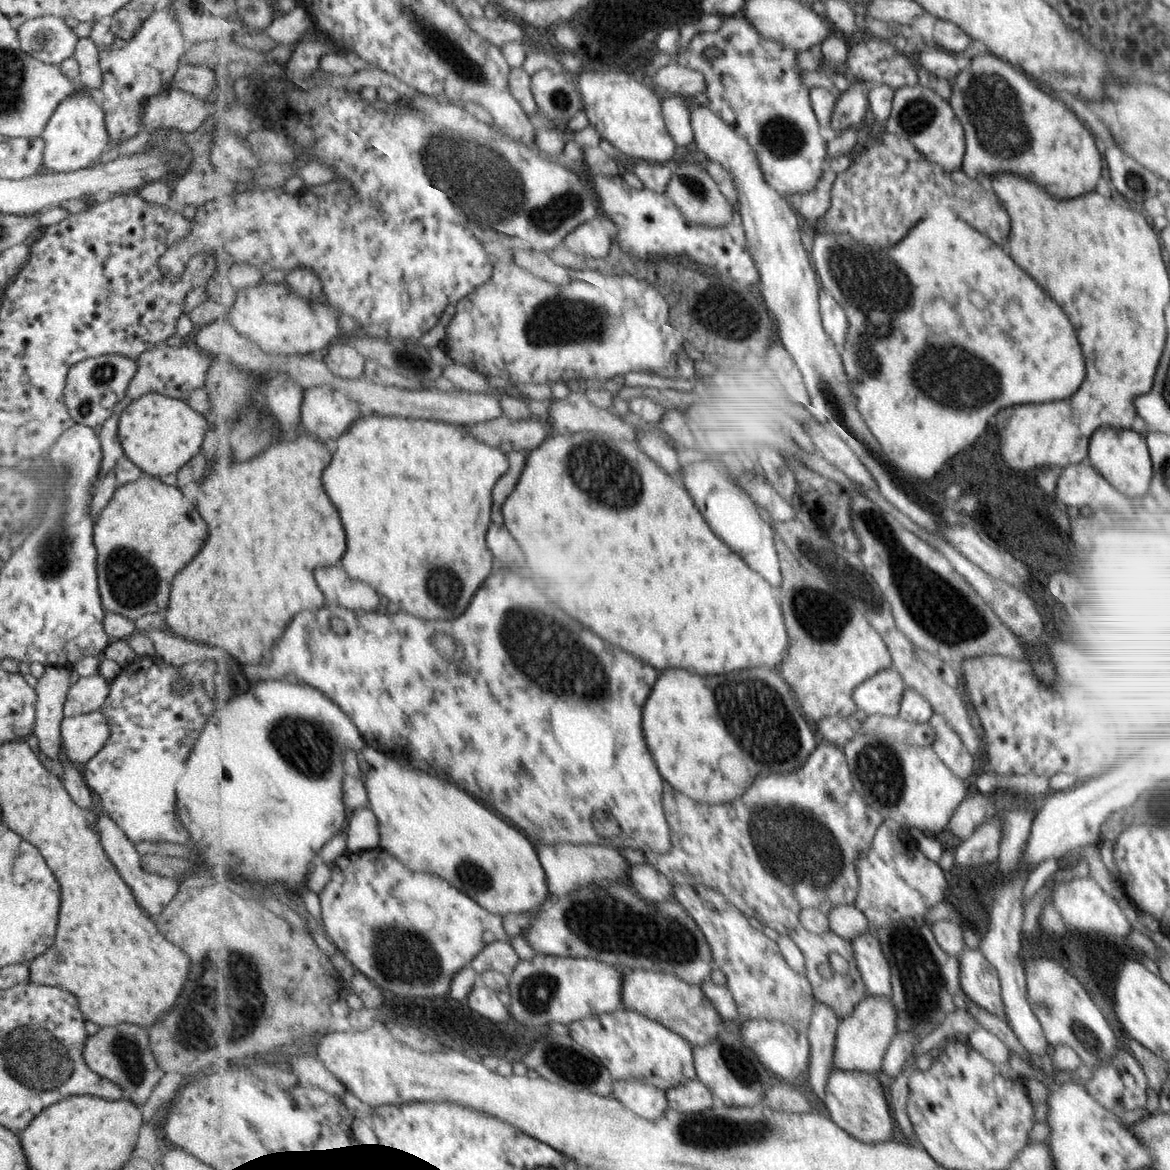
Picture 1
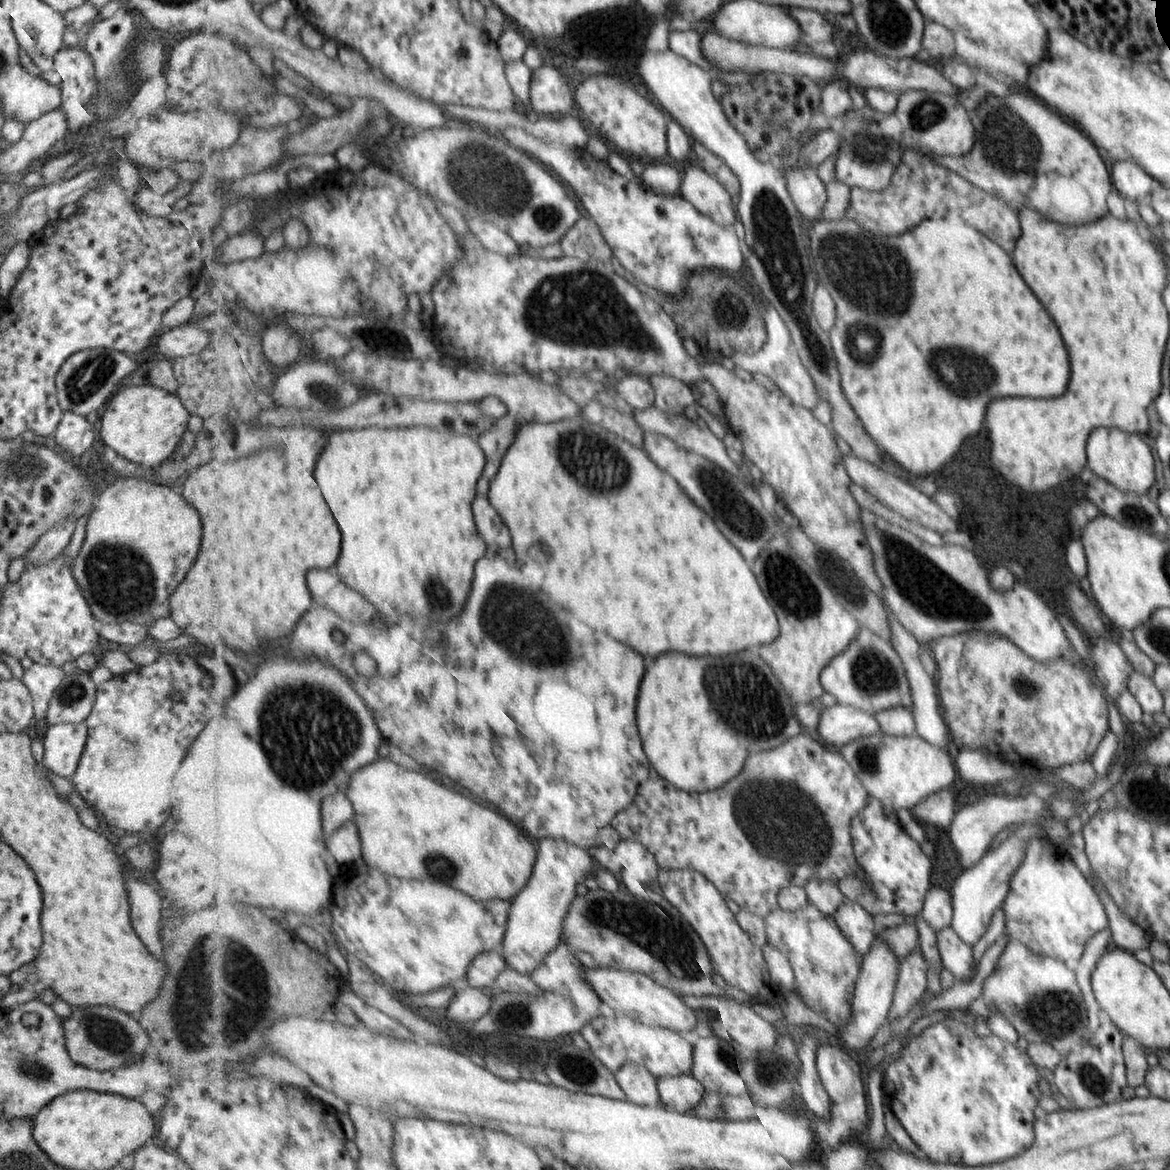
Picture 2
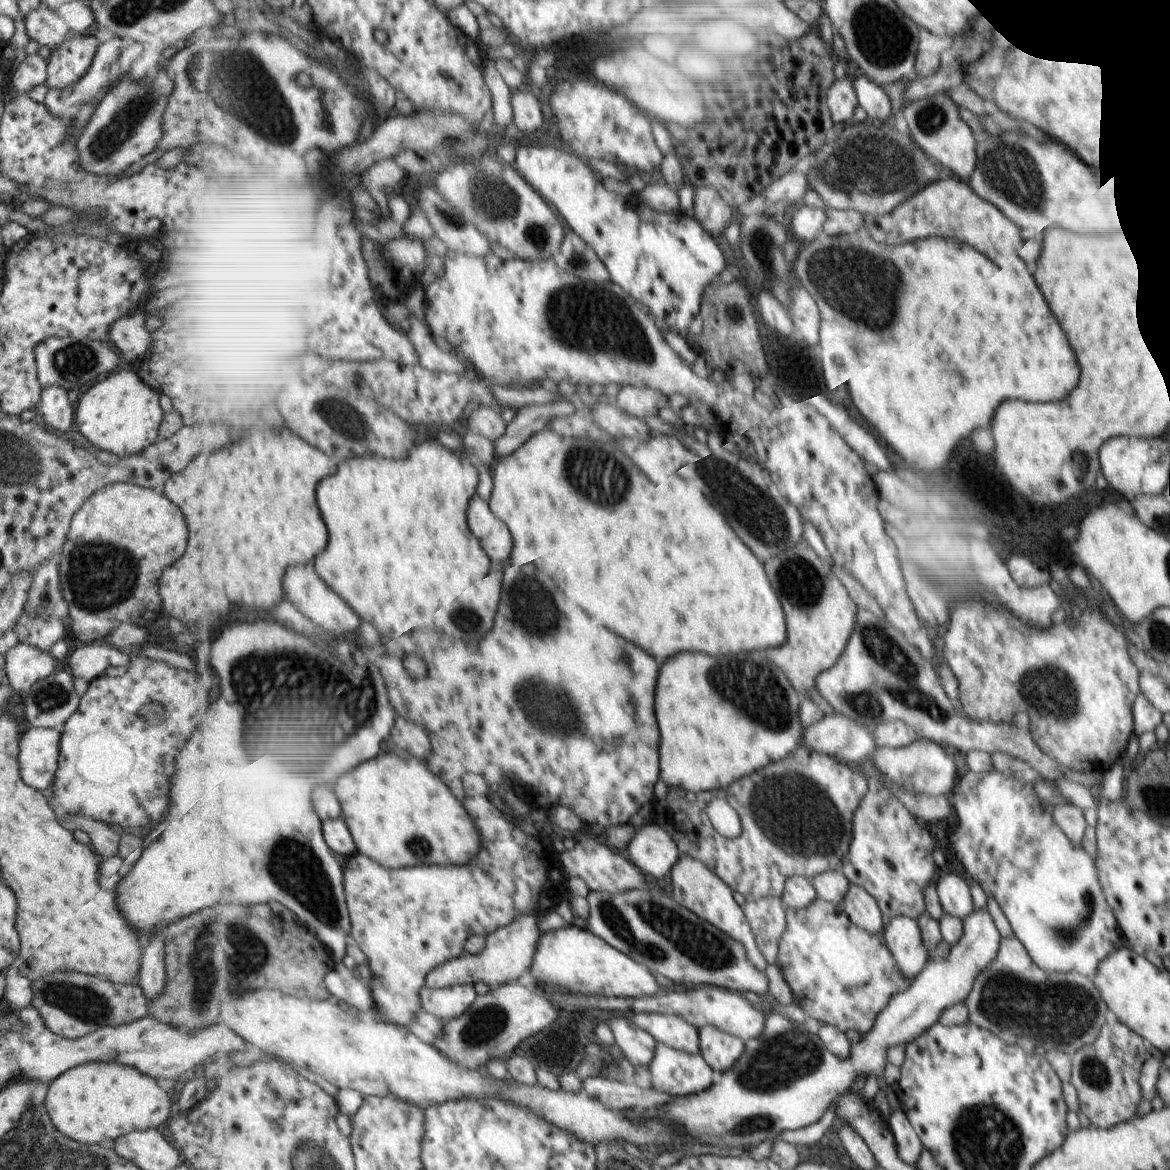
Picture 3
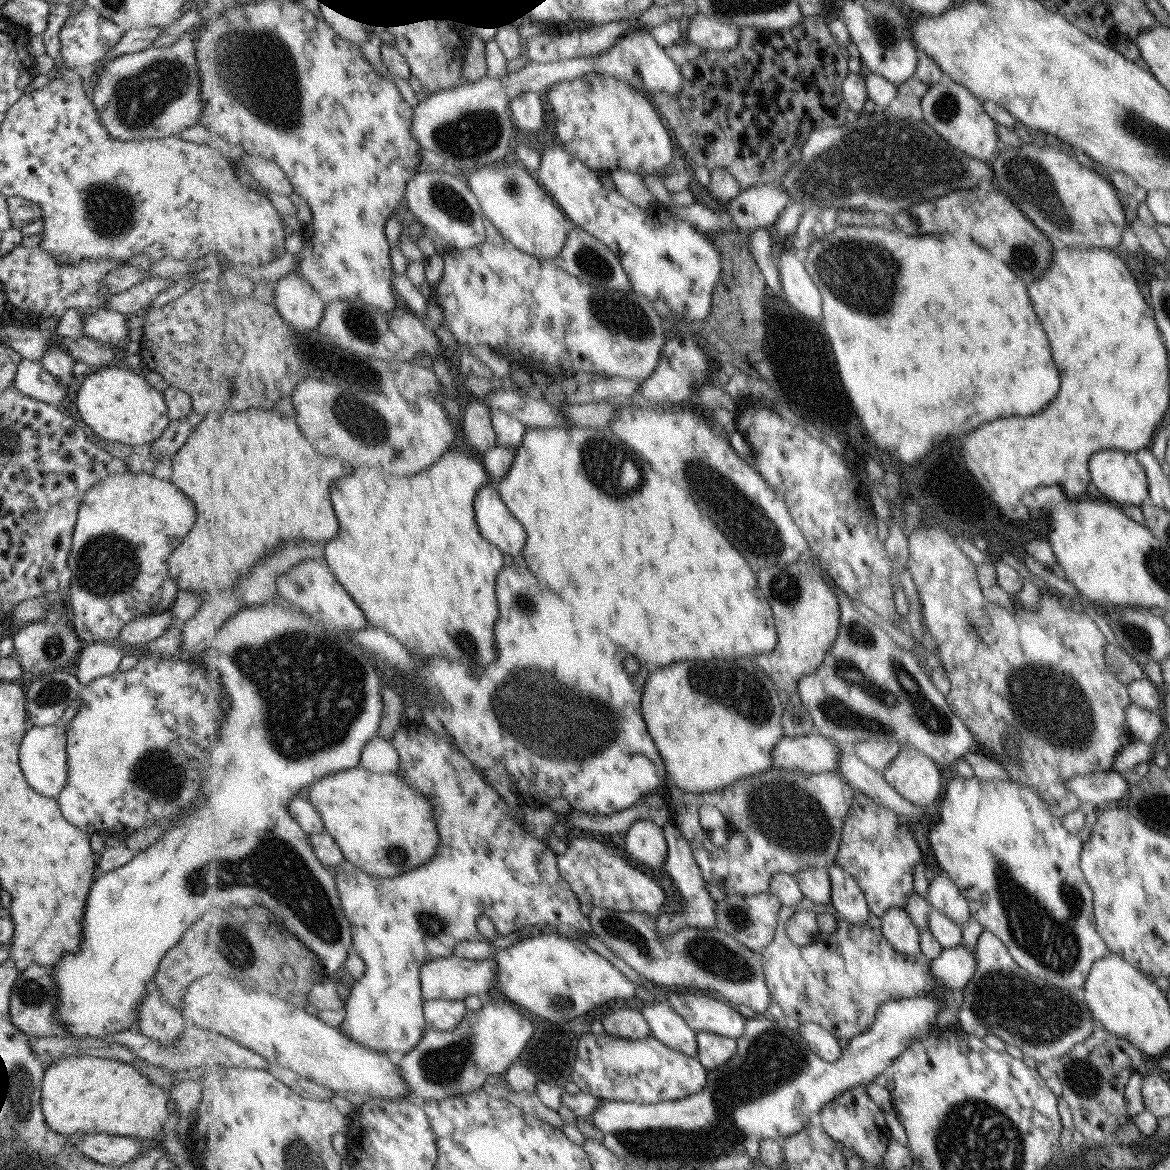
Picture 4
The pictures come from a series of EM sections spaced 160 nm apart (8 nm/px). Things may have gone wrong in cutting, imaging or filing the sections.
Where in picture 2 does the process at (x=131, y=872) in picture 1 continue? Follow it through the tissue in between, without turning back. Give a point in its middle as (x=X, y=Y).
(x=145, y=905)

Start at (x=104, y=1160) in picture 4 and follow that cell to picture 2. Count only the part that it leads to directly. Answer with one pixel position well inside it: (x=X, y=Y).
(x=156, y=1169)

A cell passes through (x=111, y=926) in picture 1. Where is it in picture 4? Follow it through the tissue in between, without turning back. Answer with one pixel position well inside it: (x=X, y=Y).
(x=46, y=865)

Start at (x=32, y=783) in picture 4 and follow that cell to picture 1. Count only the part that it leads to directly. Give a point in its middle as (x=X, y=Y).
(x=82, y=736)

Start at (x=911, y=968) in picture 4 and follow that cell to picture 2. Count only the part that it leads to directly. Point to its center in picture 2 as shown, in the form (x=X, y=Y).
(x=826, y=965)

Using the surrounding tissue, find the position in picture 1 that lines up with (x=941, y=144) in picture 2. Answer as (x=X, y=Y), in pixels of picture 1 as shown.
(x=938, y=146)

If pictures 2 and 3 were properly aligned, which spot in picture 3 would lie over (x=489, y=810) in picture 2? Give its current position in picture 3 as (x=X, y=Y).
(x=493, y=796)

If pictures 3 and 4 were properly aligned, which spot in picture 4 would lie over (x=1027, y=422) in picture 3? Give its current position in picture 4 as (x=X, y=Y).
(x=1018, y=428)

